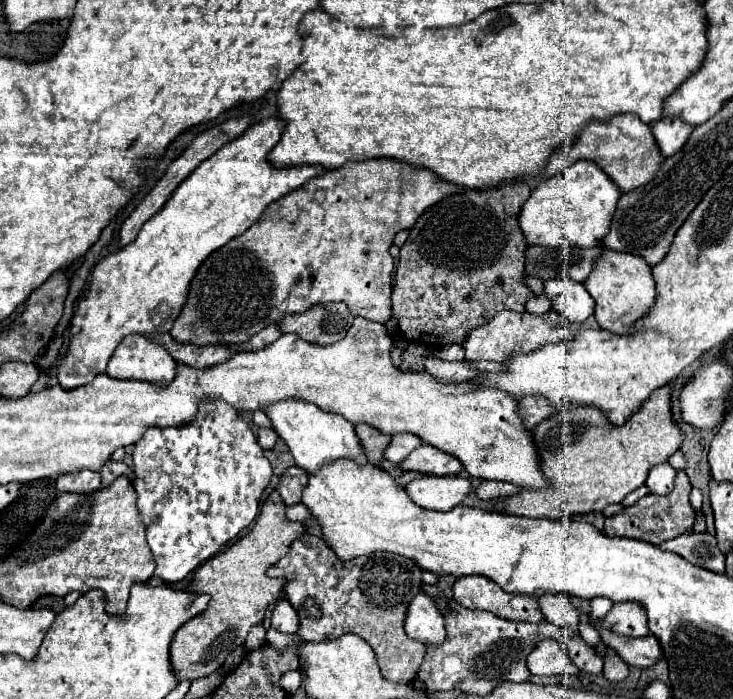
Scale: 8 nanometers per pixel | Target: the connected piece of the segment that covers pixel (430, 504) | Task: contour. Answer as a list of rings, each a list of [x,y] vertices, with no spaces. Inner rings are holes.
[[[426,476],[412,480],[406,492],[422,508],[448,512],[464,502],[472,492],[472,484],[462,476]]]

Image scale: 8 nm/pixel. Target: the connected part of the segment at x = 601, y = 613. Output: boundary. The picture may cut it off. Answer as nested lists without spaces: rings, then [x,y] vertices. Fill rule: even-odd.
[[[594,598],[592,602],[590,602],[590,612],[596,616],[596,618],[604,618],[608,612],[610,612],[610,608],[612,608],[612,604],[614,602],[610,602],[610,598]]]

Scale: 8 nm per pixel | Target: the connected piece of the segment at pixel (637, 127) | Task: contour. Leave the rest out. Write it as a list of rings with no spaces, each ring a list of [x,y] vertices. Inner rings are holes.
[[[620,114],[610,118],[608,122],[590,122],[582,130],[582,136],[570,148],[554,150],[542,176],[554,176],[576,160],[592,160],[594,164],[598,164],[622,192],[632,192],[652,182],[656,172],[664,164],[664,156],[660,154],[660,148],[652,136],[652,128],[644,124],[636,114]]]

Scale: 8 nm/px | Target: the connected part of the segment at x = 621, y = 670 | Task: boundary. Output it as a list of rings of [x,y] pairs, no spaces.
[[[602,642],[594,650],[604,660],[604,672],[602,672],[604,678],[618,682],[618,680],[624,680],[628,676],[628,666],[618,658],[618,654],[614,654],[614,650],[602,646]]]

